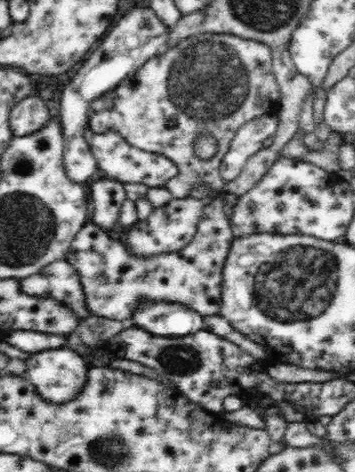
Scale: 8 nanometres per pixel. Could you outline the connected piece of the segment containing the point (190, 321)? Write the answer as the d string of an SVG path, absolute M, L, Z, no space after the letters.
M139 298L130 313L130 323L153 336L179 338L206 329L204 316L180 302Z

